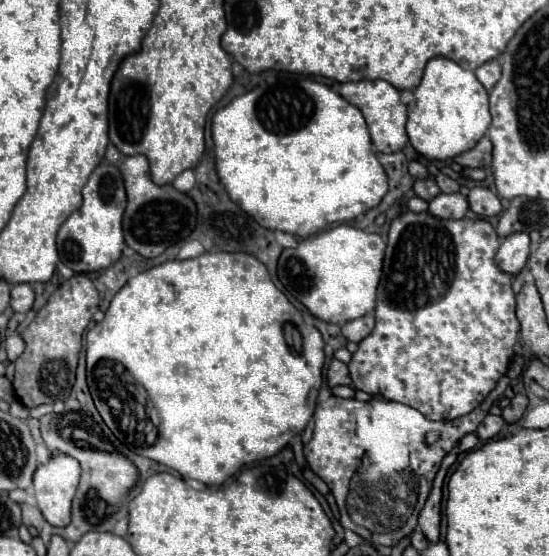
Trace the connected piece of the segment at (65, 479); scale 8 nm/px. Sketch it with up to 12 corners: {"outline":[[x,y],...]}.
{"outline":[[55,454],[33,476],[39,510],[69,526],[79,462]]}

